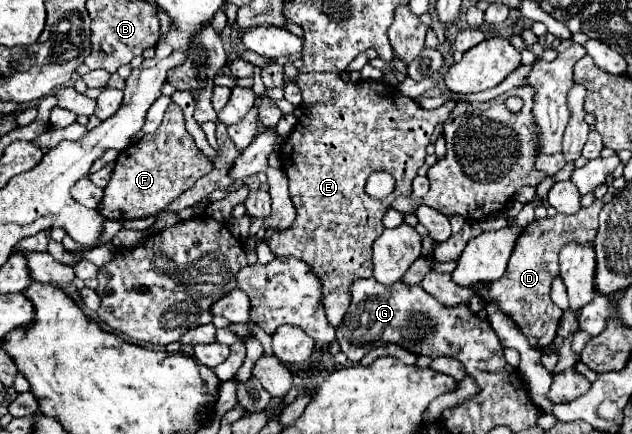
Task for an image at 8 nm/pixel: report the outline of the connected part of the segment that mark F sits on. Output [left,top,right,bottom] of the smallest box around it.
[97,102,213,222]

